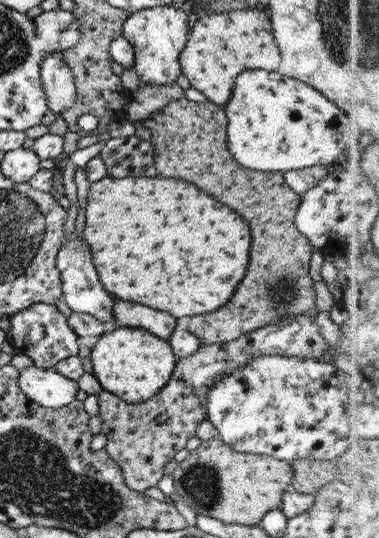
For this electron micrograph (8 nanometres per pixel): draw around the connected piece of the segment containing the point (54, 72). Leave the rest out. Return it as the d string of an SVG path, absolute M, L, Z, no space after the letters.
M49 53L41 59L40 79L45 104L51 114L63 114L75 102L75 85L69 67L63 62L62 53Z

